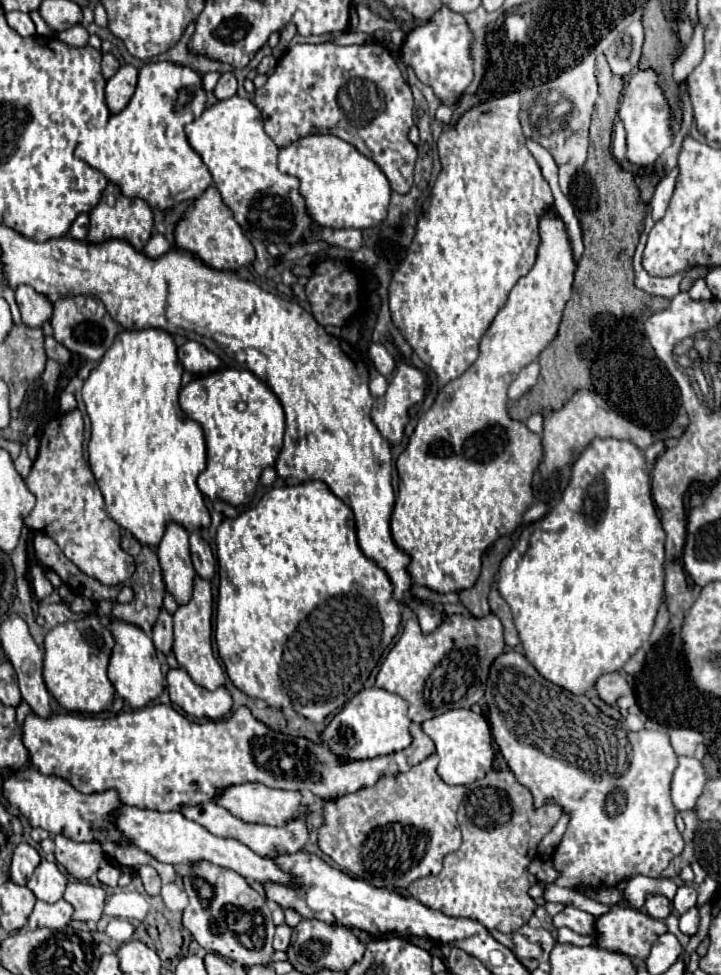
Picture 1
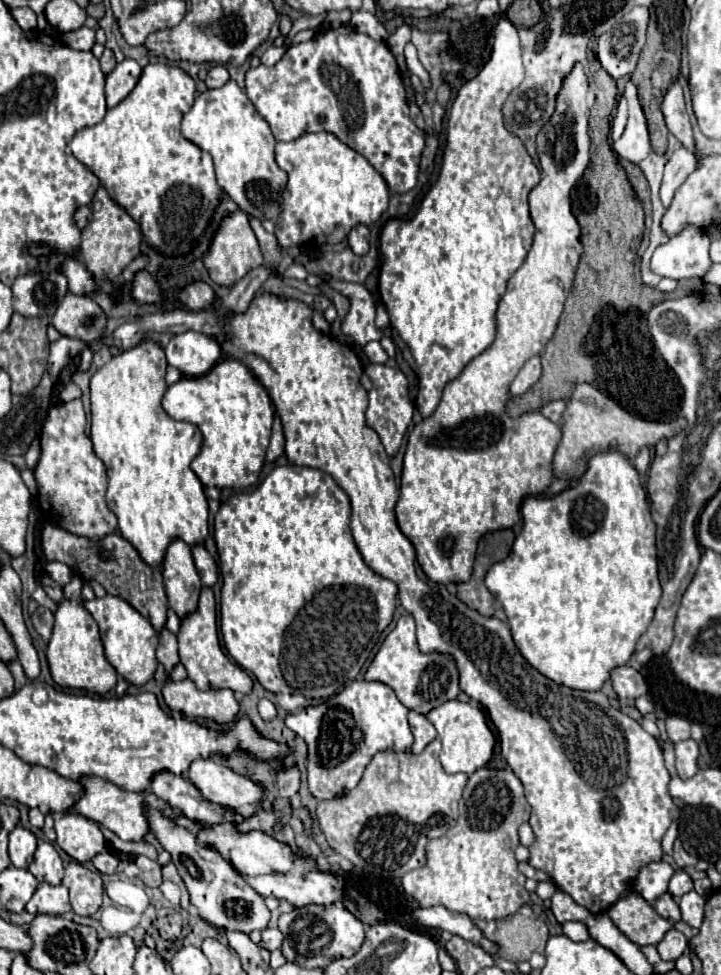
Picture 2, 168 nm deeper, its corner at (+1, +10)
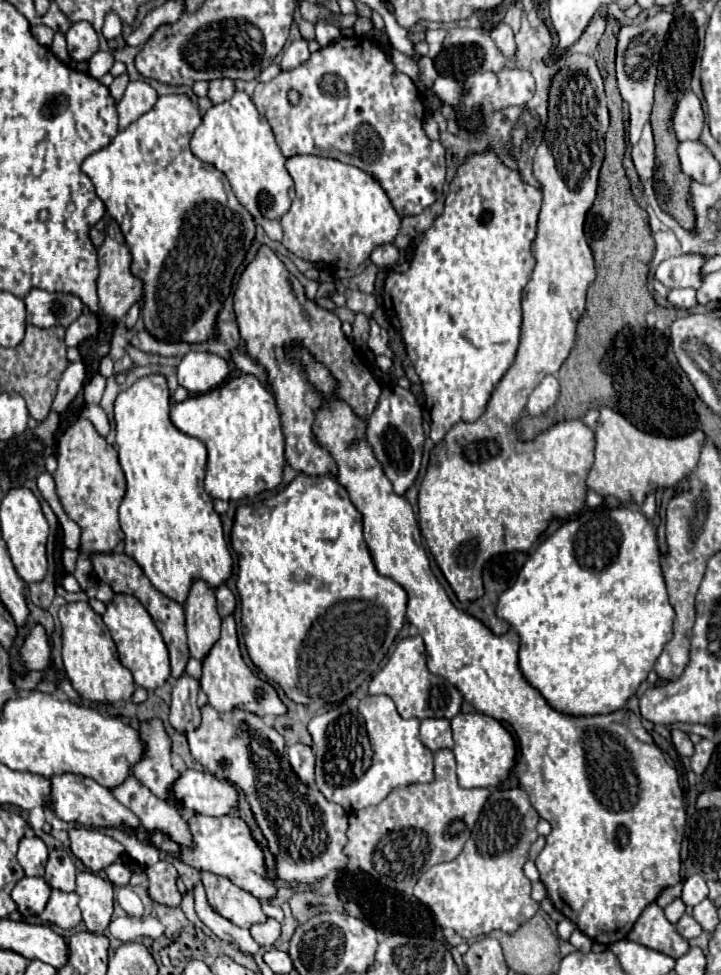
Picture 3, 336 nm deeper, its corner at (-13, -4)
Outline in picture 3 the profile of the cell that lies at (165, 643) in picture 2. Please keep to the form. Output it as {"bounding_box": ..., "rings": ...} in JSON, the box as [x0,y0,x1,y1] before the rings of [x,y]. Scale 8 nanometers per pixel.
{"bounding_box":[170,672,200,732],"rings":[[[186,672],[174,682],[172,704],[170,704],[170,724],[180,732],[194,730],[200,724],[200,708],[196,704],[198,688],[200,688],[198,680],[188,676]]]}

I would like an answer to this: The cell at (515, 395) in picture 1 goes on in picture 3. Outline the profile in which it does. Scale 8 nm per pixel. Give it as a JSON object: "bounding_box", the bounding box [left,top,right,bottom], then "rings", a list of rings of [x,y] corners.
{"bounding_box":[526,376,560,416],"rings":[[[546,376],[546,378],[534,388],[534,392],[532,392],[530,398],[528,398],[526,410],[530,412],[530,416],[538,416],[538,414],[546,412],[546,410],[556,402],[558,392],[560,392],[560,386],[558,386],[556,376]]]}

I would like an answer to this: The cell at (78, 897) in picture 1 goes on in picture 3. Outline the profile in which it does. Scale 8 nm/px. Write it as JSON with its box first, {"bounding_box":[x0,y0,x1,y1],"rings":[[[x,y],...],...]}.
{"bounding_box":[76,872,114,934],"rings":[[[80,872],[76,878],[76,890],[80,896],[82,920],[90,932],[102,934],[114,912],[114,888],[108,880],[92,872]]]}

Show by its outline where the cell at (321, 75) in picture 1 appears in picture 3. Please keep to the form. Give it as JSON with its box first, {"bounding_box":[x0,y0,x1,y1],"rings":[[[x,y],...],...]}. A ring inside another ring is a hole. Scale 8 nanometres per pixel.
{"bounding_box":[252,36,446,216],"rings":[[[344,36],[334,44],[320,48],[300,68],[292,72],[280,72],[270,82],[258,82],[252,94],[252,102],[256,104],[258,112],[270,122],[276,142],[286,158],[296,154],[328,156],[330,150],[338,150],[340,156],[336,158],[358,166],[382,184],[400,216],[420,214],[442,194],[446,178],[444,146],[440,142],[432,142],[422,130],[424,106],[420,102],[420,94],[410,76],[398,72],[386,54],[370,40]],[[290,88],[298,90],[302,96],[298,106],[288,104],[286,94]]]}

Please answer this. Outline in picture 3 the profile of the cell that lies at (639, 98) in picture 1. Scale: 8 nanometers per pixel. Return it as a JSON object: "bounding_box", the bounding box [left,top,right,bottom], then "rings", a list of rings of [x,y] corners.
{"bounding_box":[632,126,656,180],"rings":[[[644,126],[640,142],[636,146],[632,146],[632,160],[638,170],[640,180],[652,178],[654,166],[656,166],[656,156],[654,156],[654,138],[652,138],[650,126]]]}

